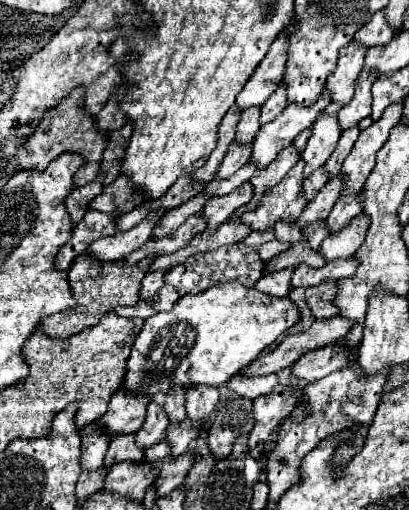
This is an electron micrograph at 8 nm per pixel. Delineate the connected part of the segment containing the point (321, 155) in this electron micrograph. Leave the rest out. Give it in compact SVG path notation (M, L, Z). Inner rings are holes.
M320 114L316 122L312 124L312 136L306 142L306 148L302 152L302 160L306 162L304 174L308 176L322 164L326 164L328 156L334 152L338 138L342 130L338 126L338 116L336 114Z

